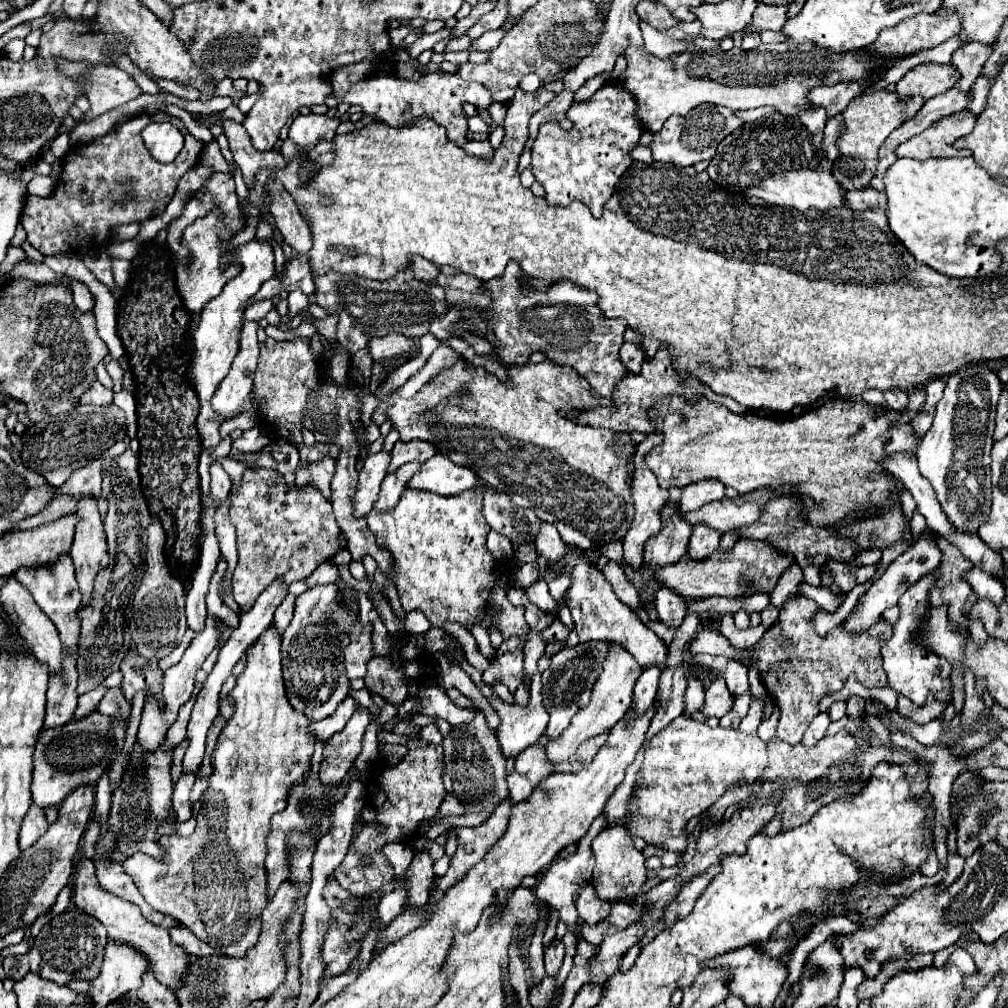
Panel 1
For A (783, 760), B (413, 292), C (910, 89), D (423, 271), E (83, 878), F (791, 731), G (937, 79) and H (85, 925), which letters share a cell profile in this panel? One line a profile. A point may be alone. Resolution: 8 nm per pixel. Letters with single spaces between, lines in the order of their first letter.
A
B
C G
D
E
F
H

